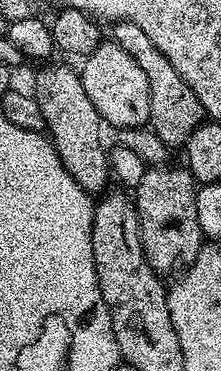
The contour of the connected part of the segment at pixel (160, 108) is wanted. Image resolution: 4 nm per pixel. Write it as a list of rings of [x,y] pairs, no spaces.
[[[117,22],[110,30],[110,41],[125,48],[125,52],[129,52],[129,56],[133,56],[133,60],[137,60],[137,65],[145,72],[145,80],[149,80],[150,129],[155,130],[157,136],[161,136],[161,140],[165,140],[167,146],[186,147],[191,133],[205,120],[201,100],[197,100],[197,96],[185,84],[185,80],[181,80],[177,68],[173,68],[169,60],[165,60],[161,48],[157,48],[157,44],[153,44],[153,40],[145,36],[144,30],[137,28],[137,24]]]

